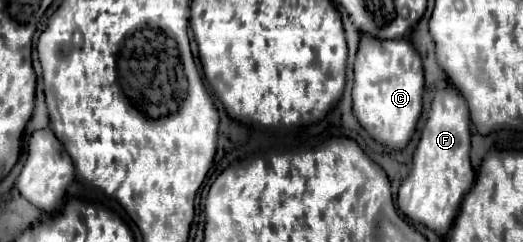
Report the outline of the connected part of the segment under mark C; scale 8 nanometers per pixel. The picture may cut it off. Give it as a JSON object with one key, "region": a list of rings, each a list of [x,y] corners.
{"region":[[[361,35],[355,59],[353,115],[377,143],[395,151],[407,147],[423,111],[424,89],[421,57],[409,39],[375,41],[375,37]]]}

